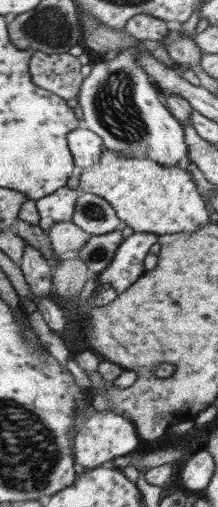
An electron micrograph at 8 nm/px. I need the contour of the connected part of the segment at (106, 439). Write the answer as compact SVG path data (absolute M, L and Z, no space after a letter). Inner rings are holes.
M109 410L104 414L98 411L93 416L87 417L84 425L76 433L74 455L76 462L91 470L109 465L112 460L114 466L120 456L136 453L139 444L141 444L141 436L131 418L115 410Z

